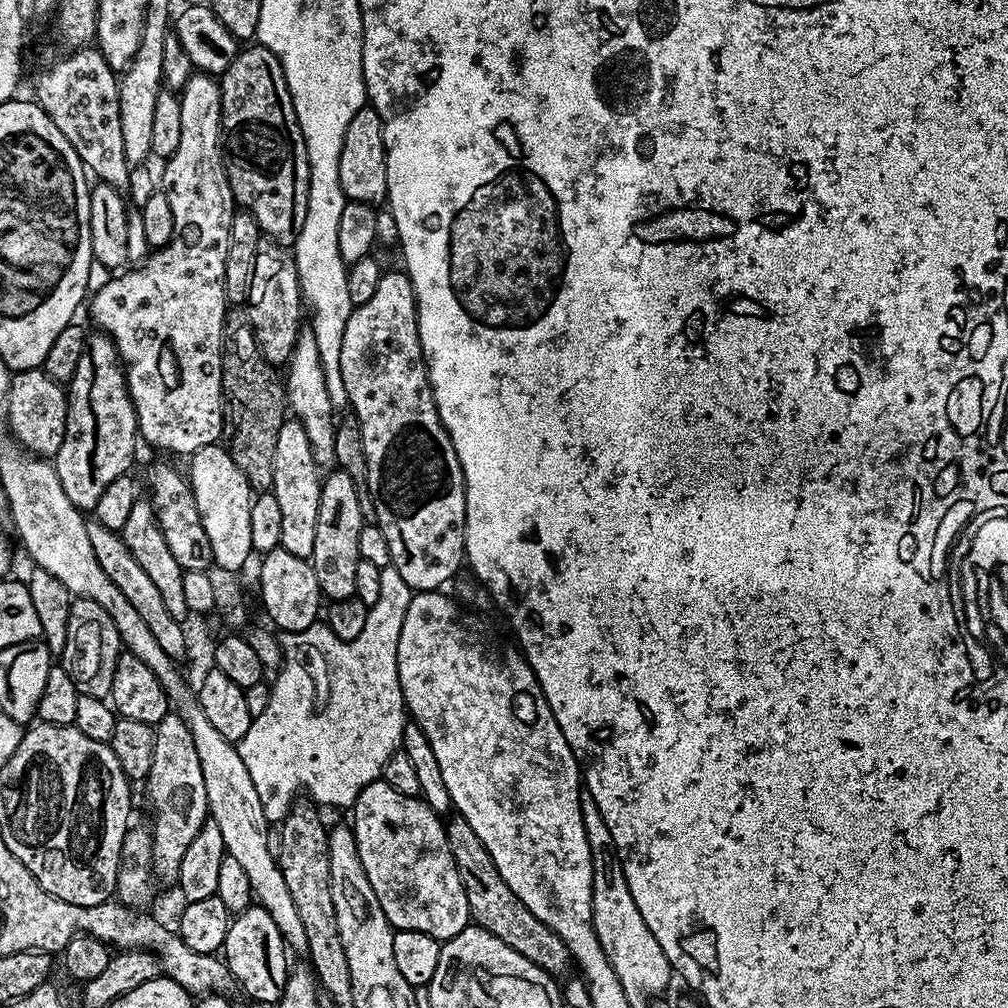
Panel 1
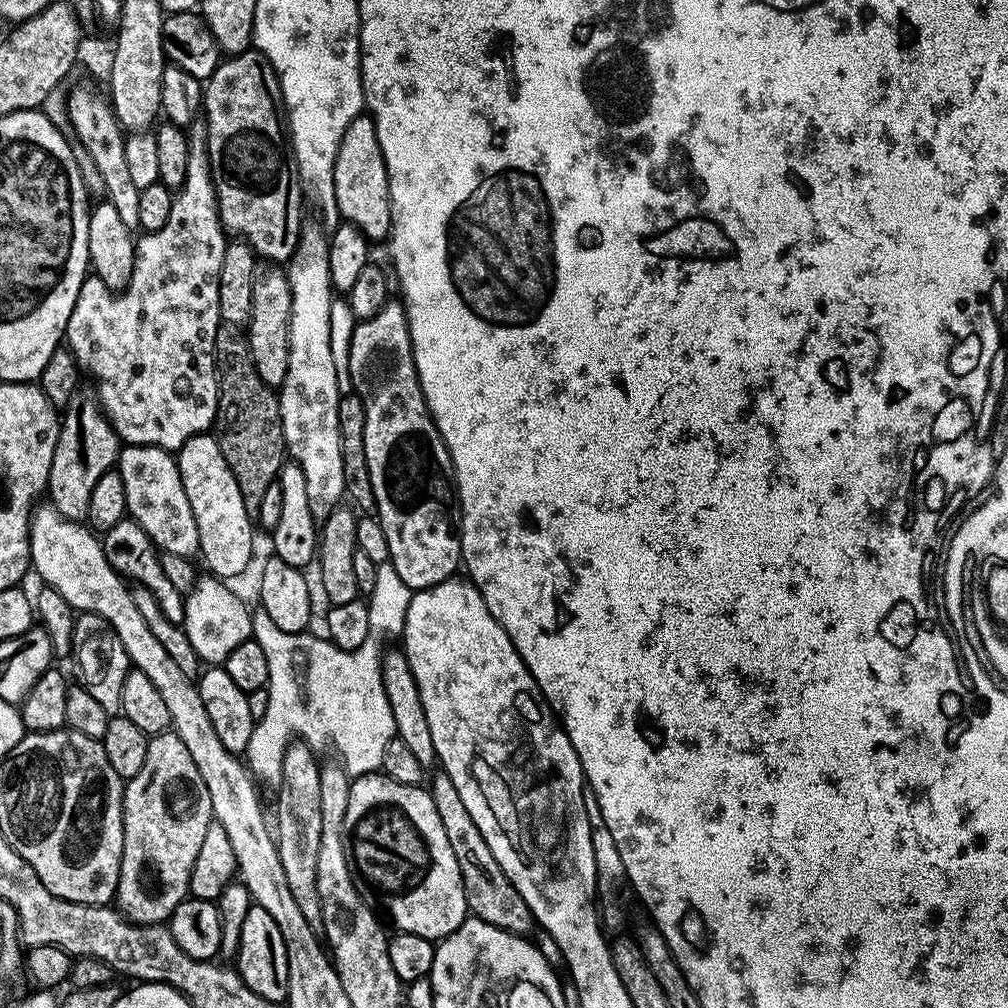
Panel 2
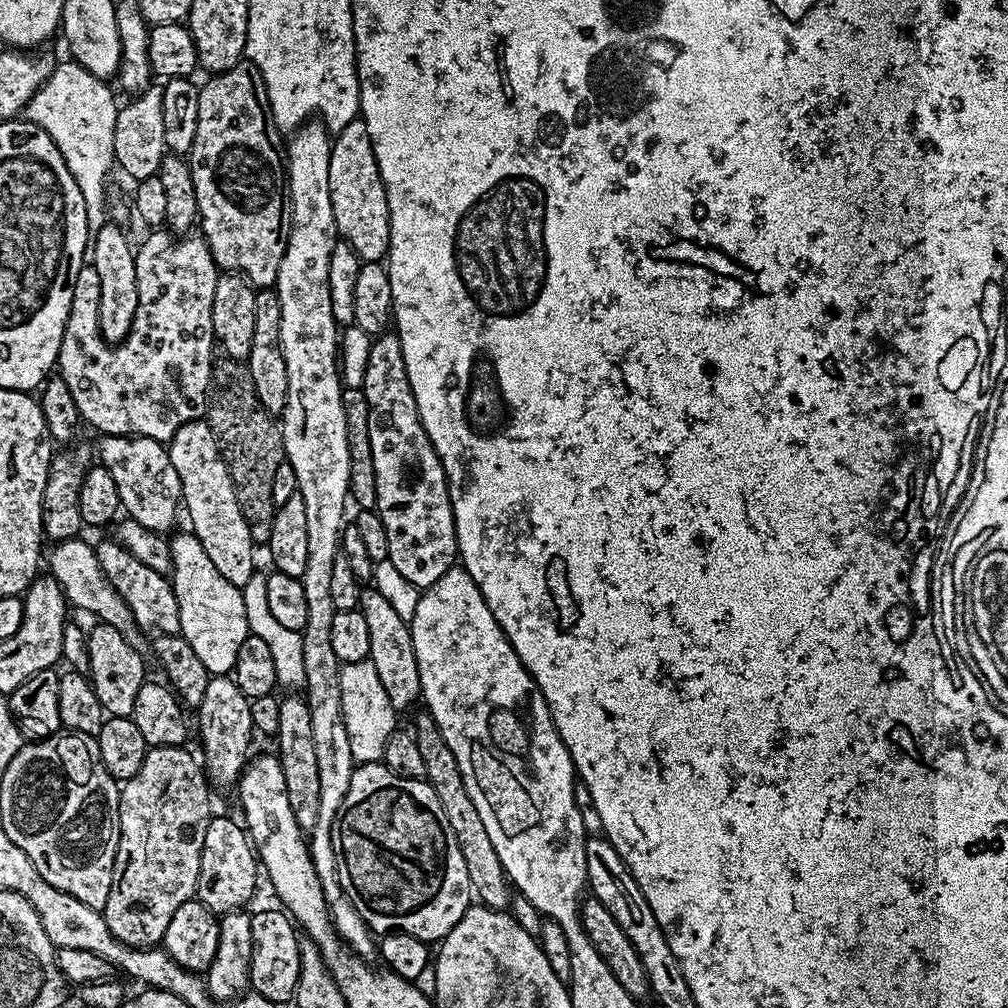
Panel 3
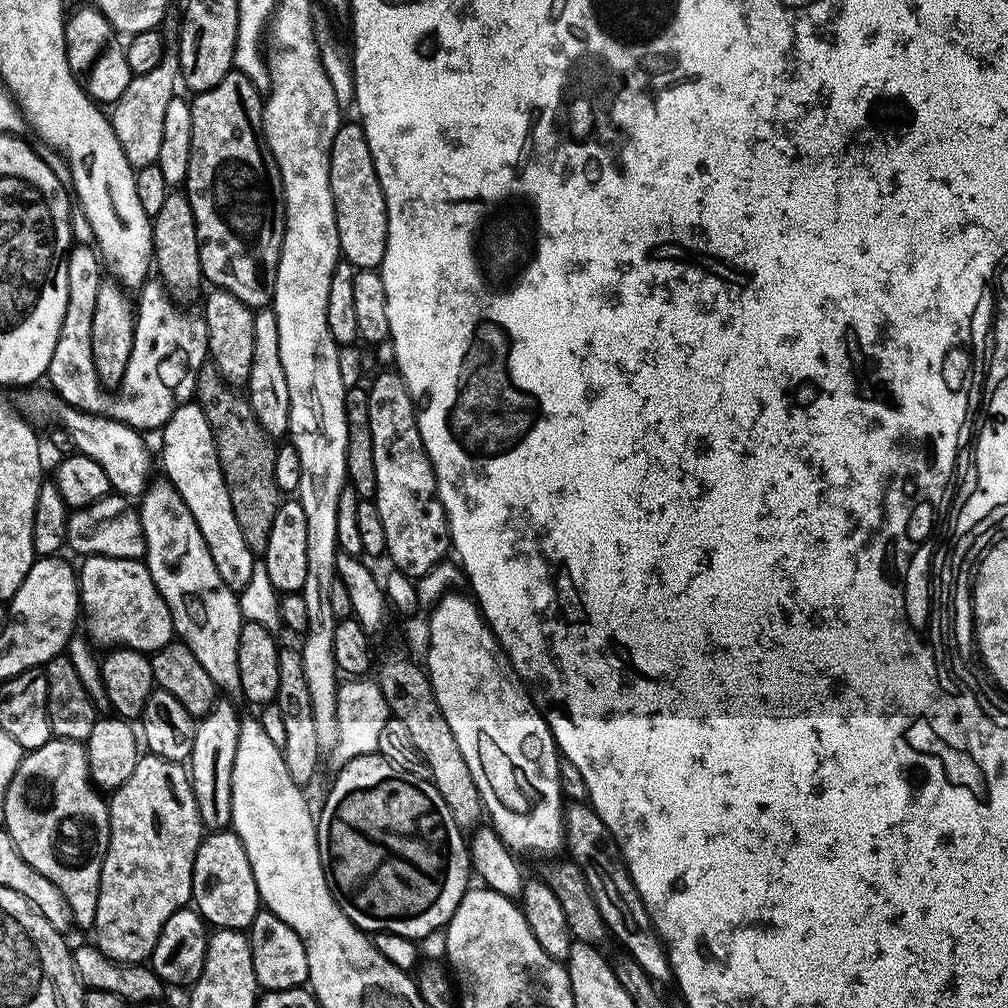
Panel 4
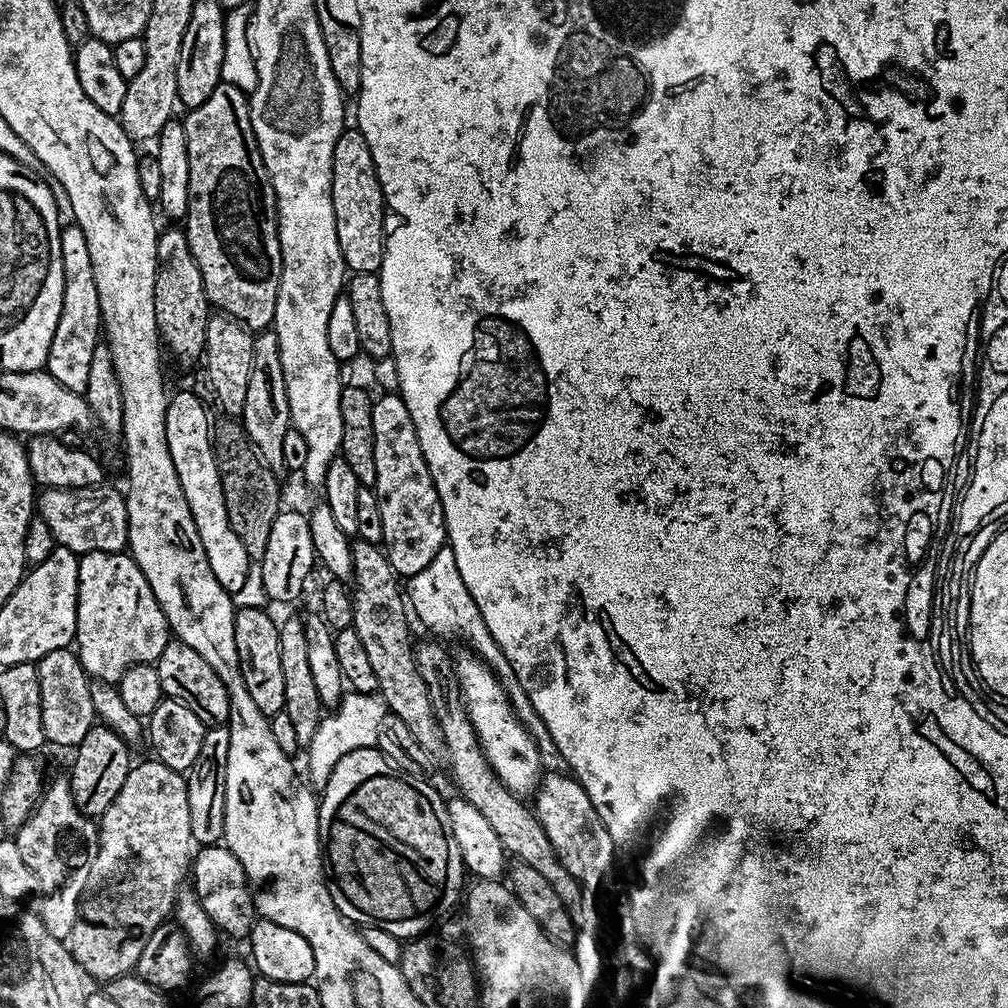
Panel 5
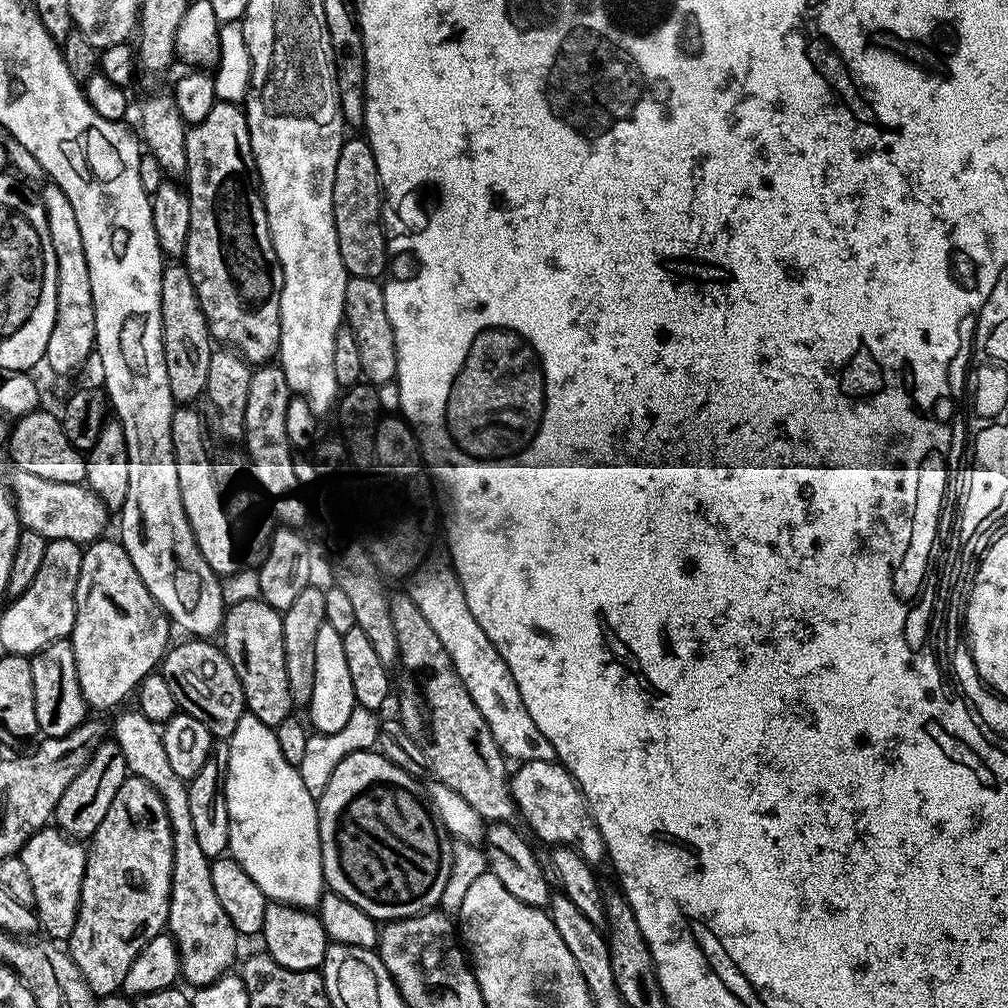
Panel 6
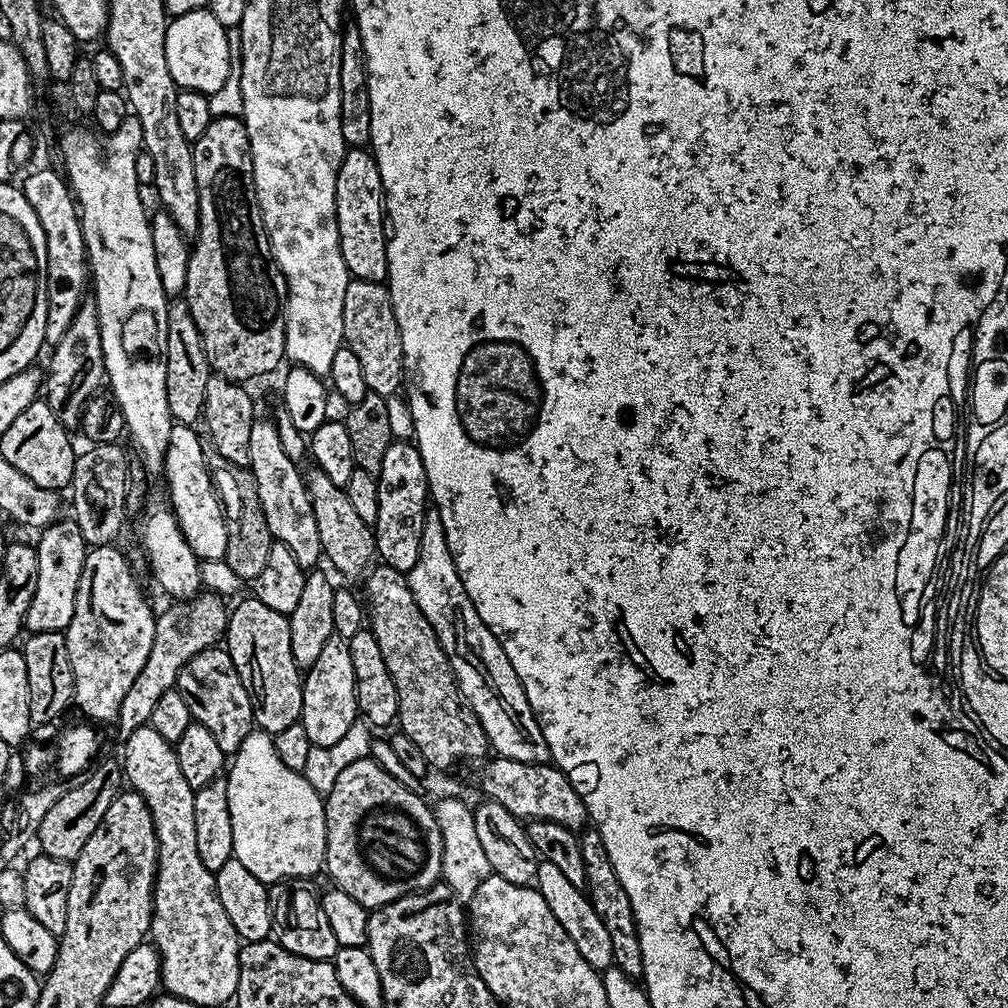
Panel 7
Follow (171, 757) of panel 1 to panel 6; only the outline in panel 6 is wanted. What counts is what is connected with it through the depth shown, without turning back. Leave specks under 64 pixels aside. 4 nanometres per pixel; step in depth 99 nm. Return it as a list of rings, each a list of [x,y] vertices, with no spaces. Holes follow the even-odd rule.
[[[129,775],[122,782],[118,794],[114,794],[114,802],[110,802],[110,810],[106,810],[106,818],[102,818],[87,849],[88,861],[82,878],[78,918],[74,922],[70,938],[66,941],[66,951],[78,966],[89,990],[97,997],[111,996],[123,989],[126,970],[130,970],[142,946],[146,946],[150,938],[161,935],[168,923],[174,850],[170,818],[158,790],[154,790],[150,782]]]

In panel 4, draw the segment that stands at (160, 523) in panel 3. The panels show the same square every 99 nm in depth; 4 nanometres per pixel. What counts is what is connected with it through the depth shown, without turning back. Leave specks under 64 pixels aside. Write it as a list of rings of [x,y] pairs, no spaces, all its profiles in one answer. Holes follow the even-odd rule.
[[[28,386],[21,391],[24,393],[14,401],[20,415],[36,426],[58,422],[59,427],[72,435],[72,448],[79,455],[94,458],[94,462],[98,462],[98,466],[106,470],[106,478],[110,478],[113,493],[129,498],[143,496],[154,476],[154,456],[153,453],[152,456],[148,453],[148,448],[140,437],[143,435],[137,429],[117,420],[110,420],[107,416],[96,416],[92,412],[80,412],[77,408],[71,408],[55,392],[47,387],[40,387]]]

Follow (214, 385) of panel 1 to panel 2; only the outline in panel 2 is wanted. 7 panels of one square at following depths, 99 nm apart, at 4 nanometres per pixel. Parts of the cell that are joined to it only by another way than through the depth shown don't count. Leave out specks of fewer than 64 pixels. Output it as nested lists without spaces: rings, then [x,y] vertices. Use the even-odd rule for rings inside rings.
[[[197,122],[190,129],[190,164],[186,170],[184,187],[175,193],[170,208],[167,222],[158,231],[144,232],[135,241],[135,262],[131,274],[131,282],[123,293],[110,291],[106,282],[102,282],[94,274],[84,277],[82,290],[78,290],[78,298],[74,302],[74,310],[70,310],[70,322],[66,333],[66,347],[72,351],[78,362],[81,373],[92,375],[96,383],[95,395],[104,409],[105,416],[112,423],[113,430],[119,434],[125,445],[145,444],[155,448],[165,448],[168,452],[175,453],[192,436],[207,433],[216,423],[216,407],[220,401],[219,379],[216,374],[216,351],[214,350],[214,338],[217,337],[217,328],[220,325],[220,307],[218,306],[218,277],[222,270],[222,257],[228,245],[228,238],[221,226],[220,213],[217,210],[216,191],[212,185],[212,175],[208,165],[208,145],[206,140],[206,128],[203,123]]]

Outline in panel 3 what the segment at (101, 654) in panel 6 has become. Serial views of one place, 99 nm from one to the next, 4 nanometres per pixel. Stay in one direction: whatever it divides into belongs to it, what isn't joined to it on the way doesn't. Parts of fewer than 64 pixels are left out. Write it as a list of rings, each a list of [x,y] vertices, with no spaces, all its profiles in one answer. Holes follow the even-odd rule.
[[[108,538],[95,545],[96,557],[110,582],[118,590],[118,594],[132,611],[136,624],[145,633],[163,634],[165,636],[180,635],[180,615],[178,614],[178,598],[172,589],[172,581],[168,576],[158,574],[158,570],[150,570],[143,562],[138,562],[130,550],[126,550],[114,538]]]

